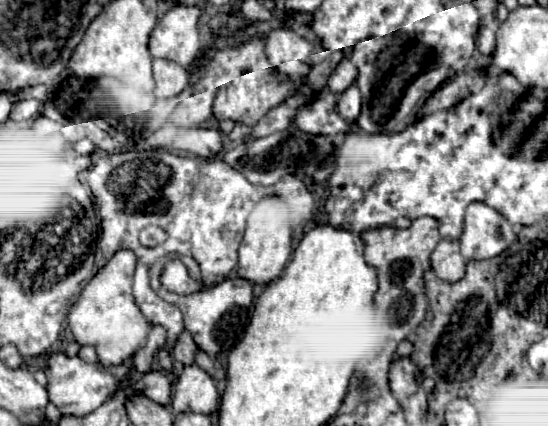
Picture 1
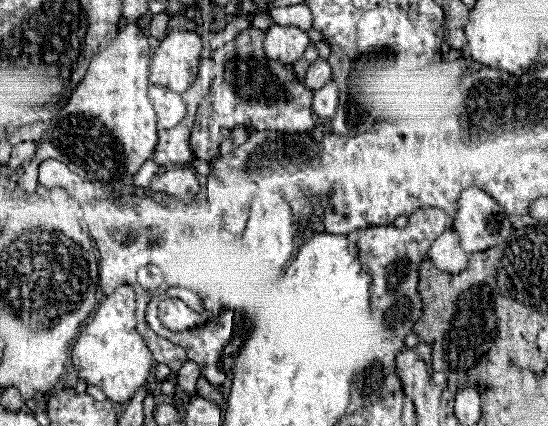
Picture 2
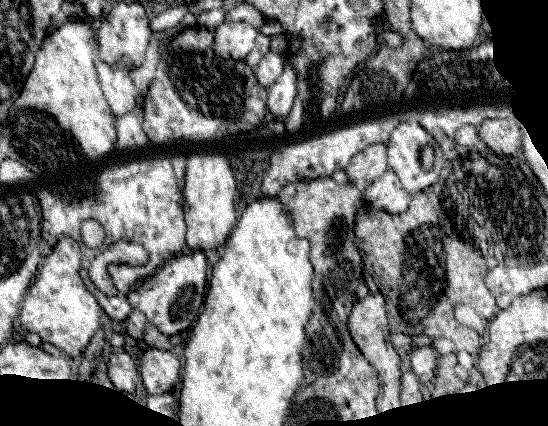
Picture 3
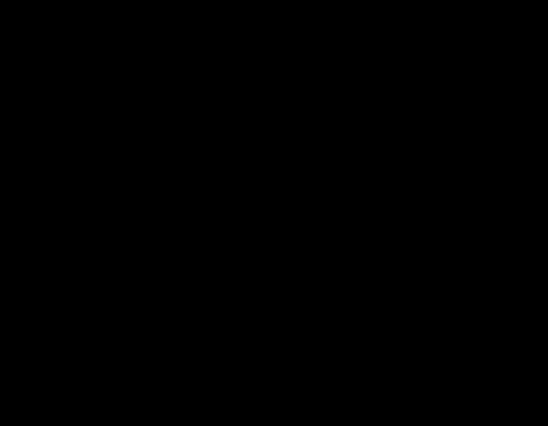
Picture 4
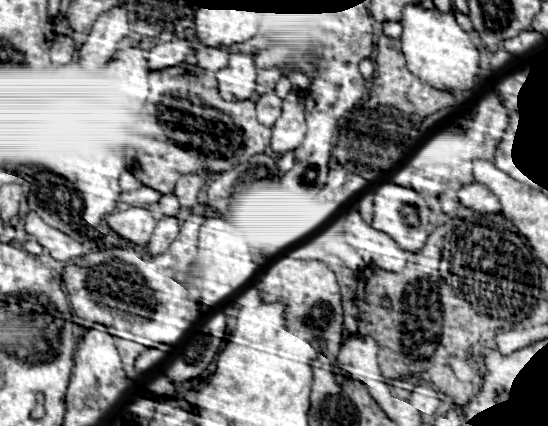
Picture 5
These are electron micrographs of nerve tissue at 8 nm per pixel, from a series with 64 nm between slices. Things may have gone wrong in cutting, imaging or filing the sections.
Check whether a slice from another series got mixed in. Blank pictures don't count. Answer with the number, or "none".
none

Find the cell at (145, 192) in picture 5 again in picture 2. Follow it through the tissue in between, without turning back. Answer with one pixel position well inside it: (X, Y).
(145, 176)

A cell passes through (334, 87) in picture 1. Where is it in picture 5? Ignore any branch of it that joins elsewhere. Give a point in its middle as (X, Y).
(269, 107)

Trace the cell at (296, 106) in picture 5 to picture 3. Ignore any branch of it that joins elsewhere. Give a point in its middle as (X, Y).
(282, 94)

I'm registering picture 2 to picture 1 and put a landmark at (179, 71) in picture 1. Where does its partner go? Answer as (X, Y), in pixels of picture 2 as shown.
(177, 100)

